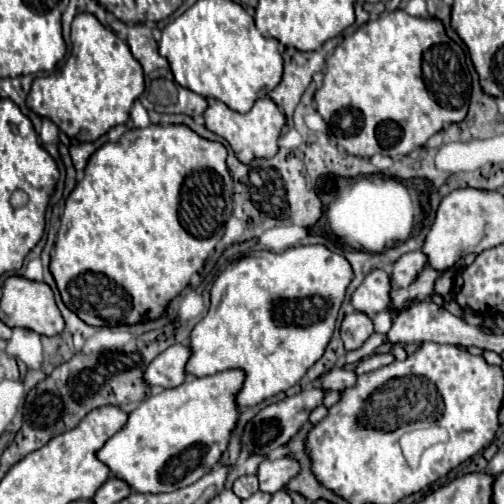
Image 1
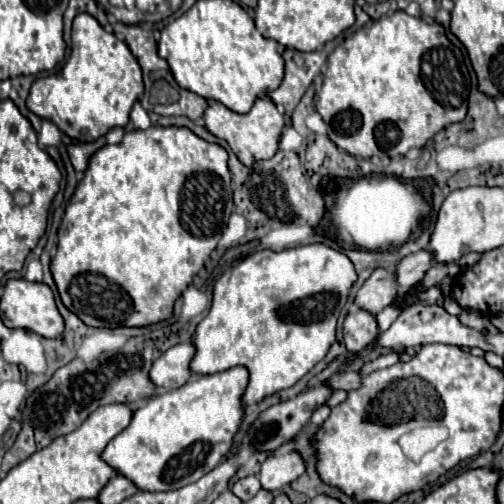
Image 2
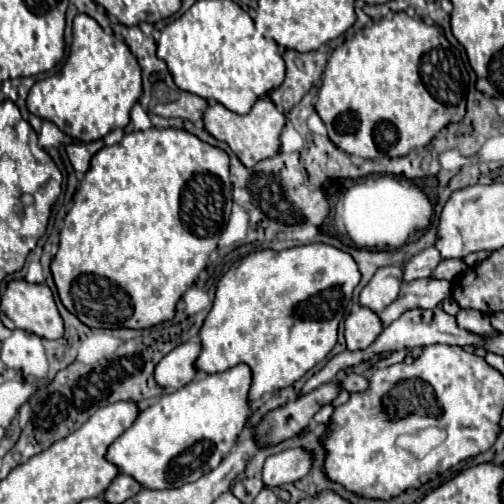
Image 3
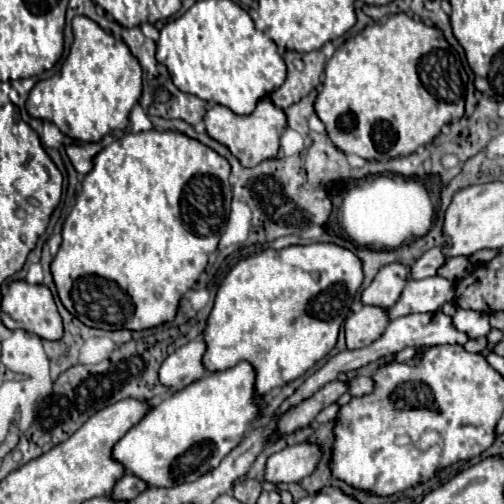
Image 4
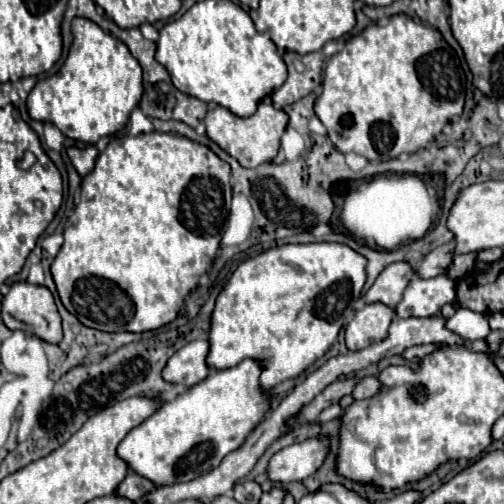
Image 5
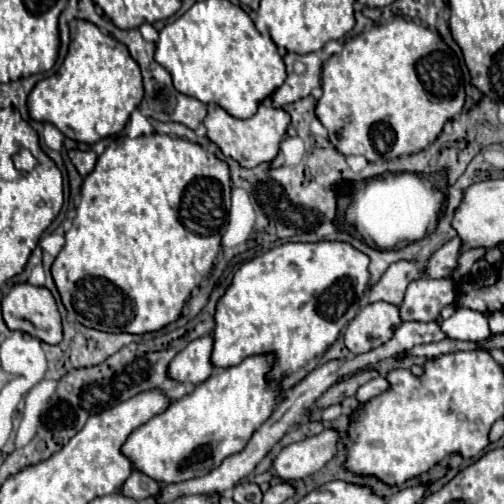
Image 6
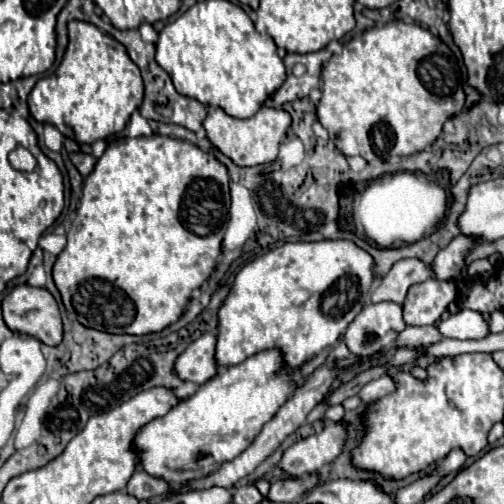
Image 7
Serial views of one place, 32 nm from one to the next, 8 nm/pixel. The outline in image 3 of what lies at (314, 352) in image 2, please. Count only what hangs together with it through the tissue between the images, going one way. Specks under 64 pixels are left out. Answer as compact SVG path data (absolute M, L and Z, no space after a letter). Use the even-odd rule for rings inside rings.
M328 244L294 246L280 252L260 250L242 258L216 284L212 310L204 318L202 328L198 332L200 354L196 358L194 368L198 372L214 374L220 370L228 370L236 364L248 364L252 370L248 402L260 400L268 392L292 386L310 368L324 360L336 344L338 322L344 316L352 290L358 282L360 272L352 256Z

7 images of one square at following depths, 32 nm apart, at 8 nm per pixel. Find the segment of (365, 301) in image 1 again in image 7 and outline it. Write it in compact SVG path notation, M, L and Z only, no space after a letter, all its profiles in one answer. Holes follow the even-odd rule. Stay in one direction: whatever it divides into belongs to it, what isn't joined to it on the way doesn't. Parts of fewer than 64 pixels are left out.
M400 260L396 262L390 272L382 278L380 286L372 292L370 300L372 302L396 302L402 304L408 288L416 284L416 280L428 280L428 264L422 264L420 260Z

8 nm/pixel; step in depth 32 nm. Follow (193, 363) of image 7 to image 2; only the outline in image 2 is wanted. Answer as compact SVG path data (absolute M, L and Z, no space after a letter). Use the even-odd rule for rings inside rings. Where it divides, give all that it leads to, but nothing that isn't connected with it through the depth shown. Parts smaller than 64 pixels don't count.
M176 344L166 350L148 372L152 384L164 390L180 388L180 384L192 376L192 372L188 372L188 360L192 360L192 352L192 344Z

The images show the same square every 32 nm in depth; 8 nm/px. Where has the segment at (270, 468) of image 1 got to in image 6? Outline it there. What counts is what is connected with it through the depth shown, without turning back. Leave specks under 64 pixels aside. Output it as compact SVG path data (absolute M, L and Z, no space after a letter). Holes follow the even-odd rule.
M326 428L318 436L310 436L302 442L286 446L274 460L272 460L272 476L294 482L304 480L318 470L334 456L336 452L336 434L334 430Z

